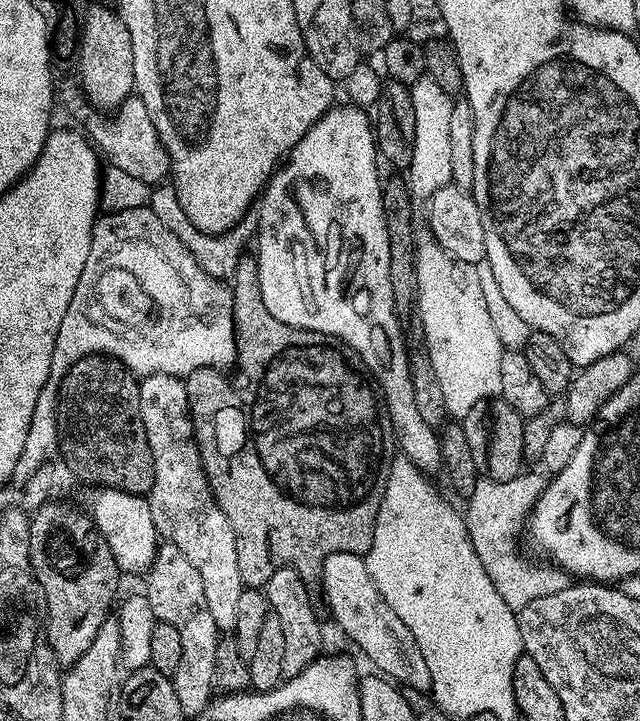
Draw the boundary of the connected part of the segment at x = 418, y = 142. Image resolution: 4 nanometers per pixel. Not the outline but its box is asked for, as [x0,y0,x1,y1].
[406,75,453,198]

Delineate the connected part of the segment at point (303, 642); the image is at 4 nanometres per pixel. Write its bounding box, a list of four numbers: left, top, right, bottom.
[262,566,322,679]

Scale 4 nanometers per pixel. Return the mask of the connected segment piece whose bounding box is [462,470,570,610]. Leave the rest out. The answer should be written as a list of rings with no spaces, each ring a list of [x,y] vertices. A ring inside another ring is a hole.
[[[521,471],[519,476],[509,480],[480,478],[473,492],[466,497],[468,509],[463,509],[462,512],[474,554],[478,554],[486,574],[490,574],[494,590],[502,594],[502,602],[506,602],[506,606],[514,610],[525,608],[527,604],[534,602],[534,598],[558,594],[558,590],[568,587],[570,583],[569,573],[563,568],[548,562],[531,564],[516,553],[516,535],[525,527],[537,498],[544,493],[546,483],[545,477],[528,471]]]

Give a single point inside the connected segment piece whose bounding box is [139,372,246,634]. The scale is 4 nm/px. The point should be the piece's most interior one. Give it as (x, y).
(185, 513)

